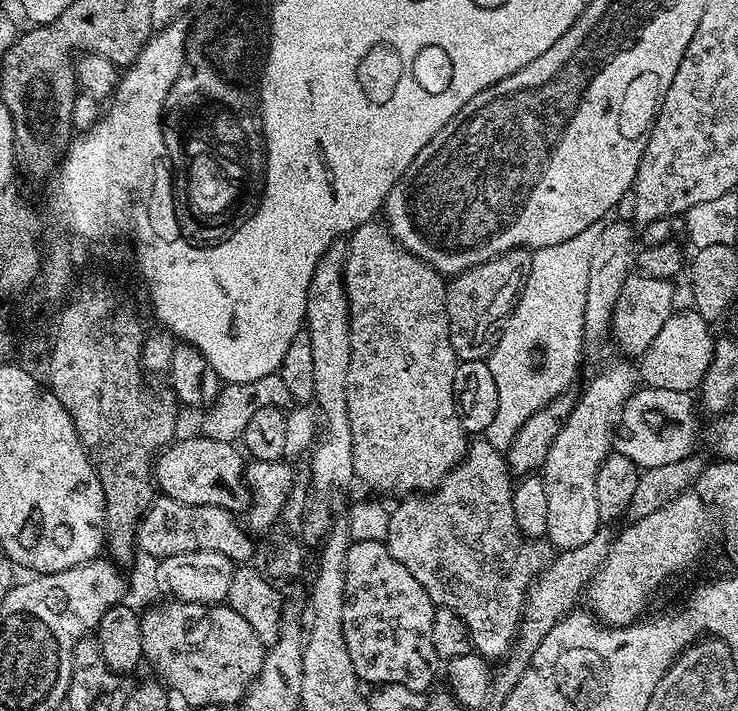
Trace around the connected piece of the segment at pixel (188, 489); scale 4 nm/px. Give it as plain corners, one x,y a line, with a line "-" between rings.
195,435
188,436
185,440
177,439
156,457
154,483
157,489
163,495
183,504
247,509
252,503
252,494
244,481
245,453
227,438

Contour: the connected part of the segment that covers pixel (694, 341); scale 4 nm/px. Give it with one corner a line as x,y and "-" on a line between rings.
673,311
670,318
658,330
658,335
650,346
646,346
643,356
638,360
638,376
649,388
678,388
681,390
696,390
710,370
712,361
712,345
714,335
710,329
709,321
705,320
699,312

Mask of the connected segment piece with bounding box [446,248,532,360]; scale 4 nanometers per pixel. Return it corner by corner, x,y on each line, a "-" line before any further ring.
515,248
460,272
447,281
446,314
450,326
450,342
460,360
478,360
485,355
483,346
476,343
512,311
524,287
524,277
528,274
531,261
532,252
529,249

